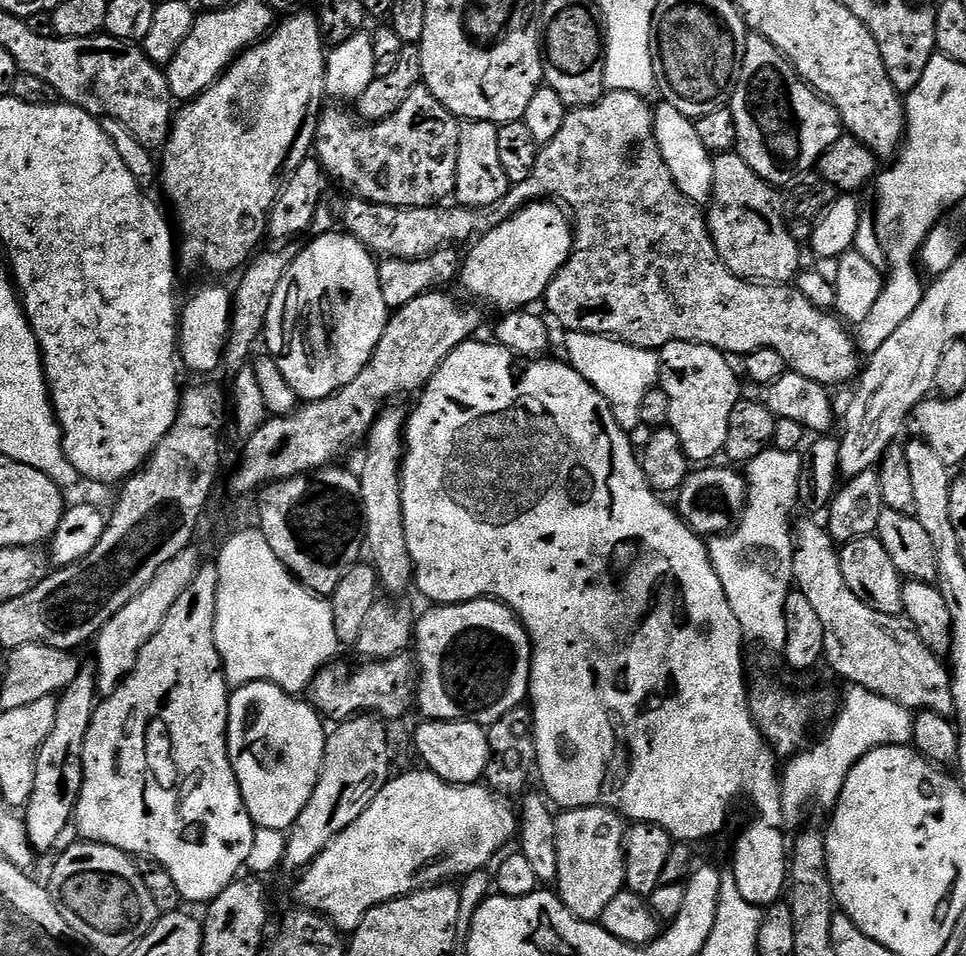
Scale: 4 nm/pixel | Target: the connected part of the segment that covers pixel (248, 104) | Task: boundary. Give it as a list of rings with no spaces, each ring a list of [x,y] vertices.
[[[297,11],[295,14],[288,14],[283,17],[277,23],[276,27],[272,29],[271,32],[268,33],[267,36],[264,37],[263,40],[260,41],[259,44],[252,45],[251,48],[245,48],[244,52],[241,56],[237,56],[234,63],[231,64],[227,68],[226,71],[220,75],[218,79],[214,82],[214,86],[210,86],[207,88],[204,93],[200,96],[197,96],[195,100],[185,103],[183,105],[184,108],[175,113],[174,119],[172,121],[172,131],[168,134],[168,143],[164,145],[162,149],[162,155],[164,155],[164,160],[162,156],[162,167],[158,172],[158,180],[162,185],[164,183],[164,192],[168,195],[168,200],[170,203],[176,207],[176,220],[180,223],[180,230],[178,226],[178,236],[179,236],[179,244],[178,244],[178,260],[181,265],[184,264],[189,268],[190,271],[196,272],[201,268],[204,272],[232,272],[235,273],[237,270],[243,269],[245,265],[249,263],[253,259],[254,253],[261,247],[260,239],[265,239],[266,233],[268,231],[268,212],[274,206],[274,202],[278,198],[278,194],[280,193],[280,189],[284,186],[284,181],[288,179],[288,175],[291,174],[294,170],[298,170],[298,166],[302,166],[302,162],[304,160],[309,159],[310,153],[313,151],[314,145],[316,143],[316,127],[318,126],[318,122],[320,121],[320,114],[322,109],[326,104],[326,66],[328,65],[328,57],[326,55],[326,45],[324,43],[324,39],[322,38],[322,34],[320,33],[320,22],[319,19],[315,15],[312,16],[308,12],[300,12]]]

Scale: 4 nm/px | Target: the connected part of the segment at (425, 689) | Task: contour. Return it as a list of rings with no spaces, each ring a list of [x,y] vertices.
[[[491,598],[468,600],[464,604],[441,604],[429,607],[424,617],[417,619],[414,624],[414,659],[418,665],[418,687],[416,689],[415,707],[420,708],[421,717],[429,721],[472,720],[476,724],[491,726],[510,710],[521,707],[529,699],[532,687],[532,641],[528,639],[528,632],[516,618],[515,612],[506,604]]]

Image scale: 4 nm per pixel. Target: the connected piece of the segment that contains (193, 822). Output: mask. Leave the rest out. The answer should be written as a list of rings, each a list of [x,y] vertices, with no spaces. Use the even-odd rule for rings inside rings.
[[[201,563],[200,570],[196,573],[194,582],[190,582],[186,594],[182,594],[182,598],[178,598],[178,602],[170,606],[170,614],[166,614],[166,622],[162,622],[158,634],[154,634],[154,638],[150,638],[150,642],[142,646],[134,670],[110,695],[103,697],[97,703],[96,712],[92,715],[90,722],[90,730],[86,730],[84,739],[84,781],[74,813],[74,828],[84,835],[81,837],[85,841],[94,844],[109,844],[133,857],[147,858],[149,861],[160,864],[174,878],[174,886],[178,886],[181,901],[188,903],[189,900],[190,903],[201,904],[201,906],[207,905],[215,896],[222,894],[222,890],[226,890],[226,886],[233,884],[241,875],[247,858],[250,857],[250,850],[253,849],[257,829],[244,805],[228,753],[230,685],[224,676],[224,665],[220,663],[220,655],[214,638],[217,586],[218,570],[215,563]]]

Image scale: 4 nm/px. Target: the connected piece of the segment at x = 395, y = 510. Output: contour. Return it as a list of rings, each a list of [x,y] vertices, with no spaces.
[[[389,406],[380,413],[380,417],[374,422],[372,429],[368,431],[366,439],[363,441],[364,447],[364,465],[358,468],[358,475],[360,477],[360,485],[362,486],[362,510],[364,511],[364,542],[366,545],[366,556],[373,568],[376,569],[378,578],[380,579],[381,589],[385,593],[393,592],[394,595],[400,596],[407,588],[411,589],[414,584],[414,577],[416,575],[416,567],[410,558],[410,546],[406,546],[406,526],[404,525],[404,511],[402,510],[402,486],[400,485],[400,474],[404,466],[404,429],[406,427],[406,412],[402,409],[396,408],[400,406]]]

